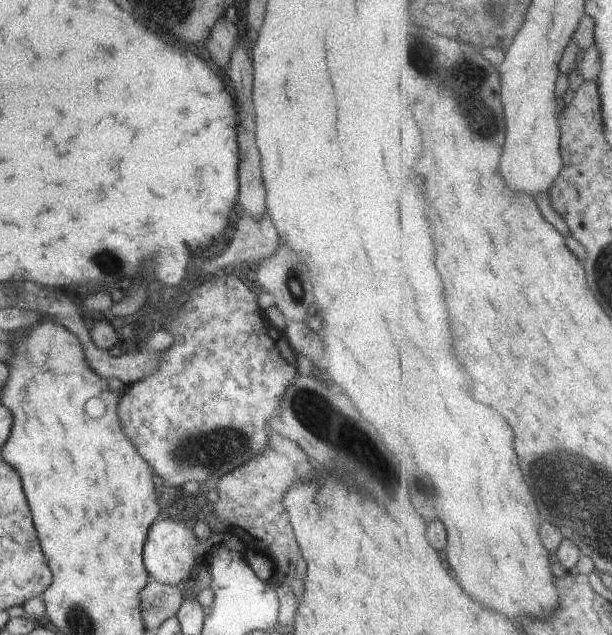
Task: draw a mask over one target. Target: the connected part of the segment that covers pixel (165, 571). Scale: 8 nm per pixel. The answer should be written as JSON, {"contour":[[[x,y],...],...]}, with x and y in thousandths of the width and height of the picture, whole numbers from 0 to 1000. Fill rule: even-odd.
{"contour":[[[258,816],[255,827],[245,830],[242,843],[239,843],[239,855],[235,855],[235,890],[239,899],[255,915],[279,923],[302,923],[304,917],[314,907],[314,896],[320,885],[335,885],[335,876],[350,865],[379,865],[389,871],[399,871],[399,857],[395,850],[382,839],[345,839],[345,844],[337,852],[327,852],[317,841],[312,825],[304,819],[281,819]]]}

